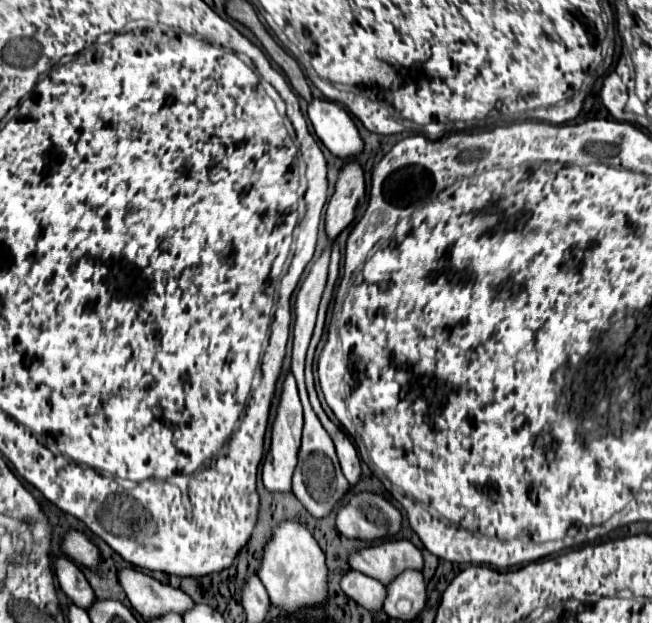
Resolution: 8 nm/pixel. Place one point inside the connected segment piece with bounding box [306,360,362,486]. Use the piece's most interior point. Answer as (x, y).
(347, 454)

